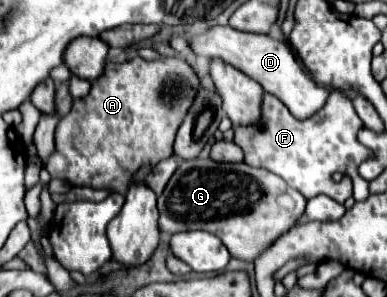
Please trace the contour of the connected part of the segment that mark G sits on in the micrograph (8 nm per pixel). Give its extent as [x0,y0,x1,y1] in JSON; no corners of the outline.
[158,160,306,260]

